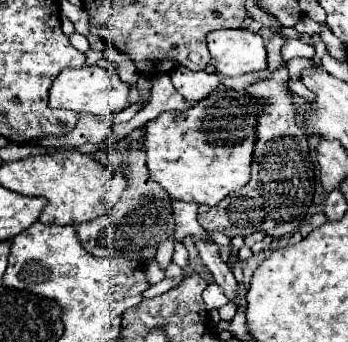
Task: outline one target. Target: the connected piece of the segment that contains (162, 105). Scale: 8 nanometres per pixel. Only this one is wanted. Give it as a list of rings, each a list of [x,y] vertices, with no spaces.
[[[164,73],[164,75],[148,75],[148,81],[152,83],[152,99],[144,105],[144,109],[134,117],[130,119],[128,123],[118,123],[118,125],[112,125],[112,131],[126,137],[130,135],[134,129],[138,129],[142,123],[148,123],[152,119],[156,119],[160,113],[164,111],[174,111],[174,109],[188,109],[190,105],[176,93],[172,81],[170,81],[170,75]]]

